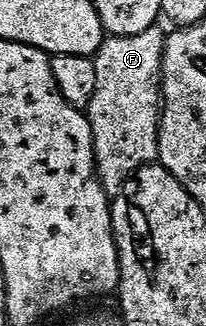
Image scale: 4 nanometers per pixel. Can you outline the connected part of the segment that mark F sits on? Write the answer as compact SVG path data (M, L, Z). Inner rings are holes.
M157 25L134 37L105 38L94 58L98 69L98 89L94 89L94 101L87 109L90 129L94 137L96 174L104 192L110 197L120 194L128 178L138 169L155 164L160 157L160 116L162 114L162 72L164 70L164 44L166 31Z

